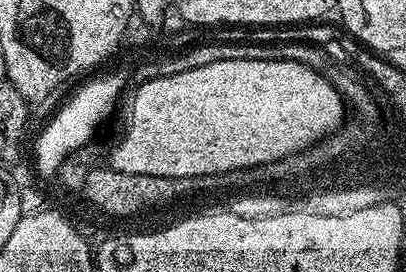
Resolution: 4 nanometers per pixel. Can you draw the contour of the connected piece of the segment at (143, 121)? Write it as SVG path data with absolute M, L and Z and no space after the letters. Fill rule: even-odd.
M215 61L211 65L203 65L195 69L187 69L187 73L174 75L157 75L152 77L133 95L133 104L129 107L129 124L121 135L121 140L113 147L109 155L108 166L119 173L154 174L155 177L195 178L222 174L229 170L243 170L247 167L263 166L265 163L277 162L288 155L296 155L307 150L317 140L324 139L342 125L346 118L346 105L340 92L322 72L307 69L307 65L299 65L295 61Z

